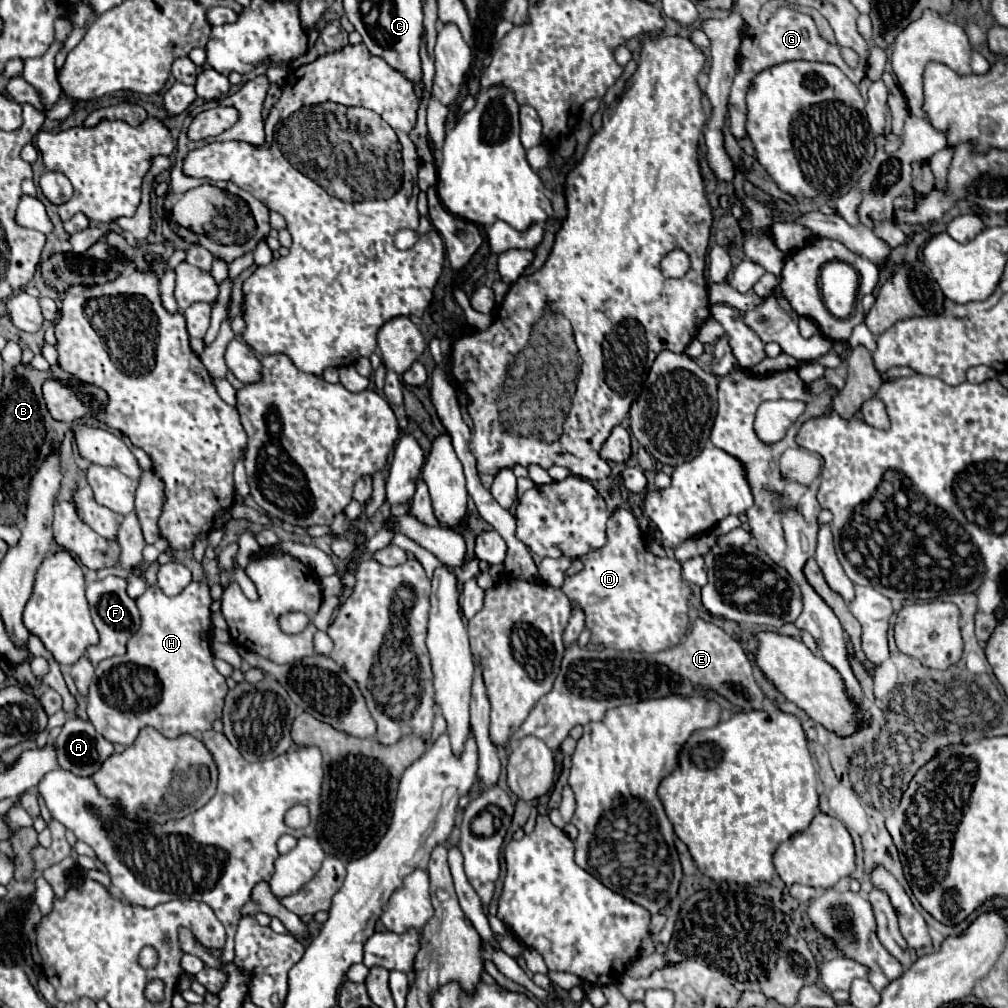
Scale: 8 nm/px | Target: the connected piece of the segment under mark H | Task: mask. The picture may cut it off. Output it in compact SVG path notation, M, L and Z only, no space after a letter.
M190 582L180 594L166 596L158 586L148 586L146 592L136 598L136 606L140 610L140 630L132 634L128 640L128 652L124 656L114 656L110 660L102 660L96 666L94 680L88 692L88 720L94 728L112 744L134 744L138 732L144 726L154 726L168 738L176 738L180 734L202 734L212 728L212 722L222 716L224 696L228 694L226 678L214 668L212 652L210 652L210 592L204 582Z

